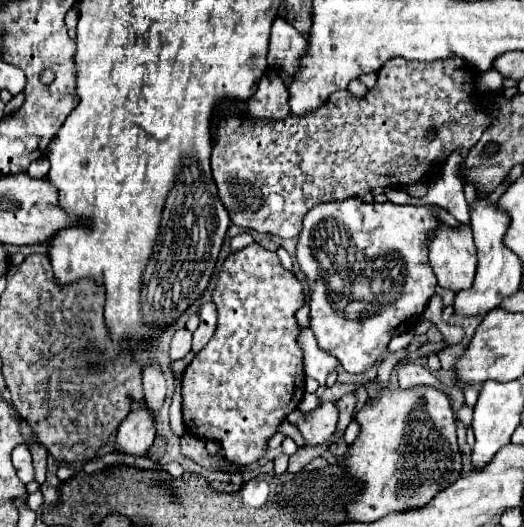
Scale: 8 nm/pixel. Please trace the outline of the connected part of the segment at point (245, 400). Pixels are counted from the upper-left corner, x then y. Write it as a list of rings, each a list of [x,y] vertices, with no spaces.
[[[251,243],[249,247],[231,253],[223,263],[219,281],[213,289],[213,303],[219,313],[215,335],[185,369],[183,423],[187,433],[205,441],[217,441],[231,463],[249,465],[265,455],[269,437],[299,405],[305,393],[303,353],[297,345],[299,325],[295,321],[295,311],[305,303],[305,295],[301,283],[279,263],[275,253]]]

